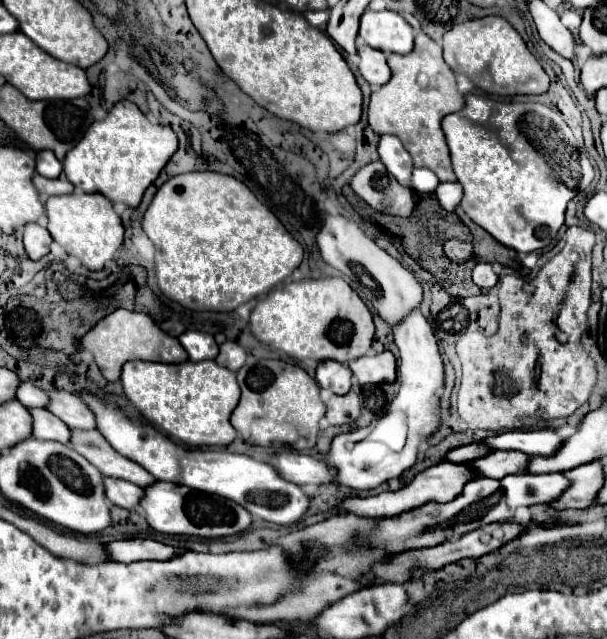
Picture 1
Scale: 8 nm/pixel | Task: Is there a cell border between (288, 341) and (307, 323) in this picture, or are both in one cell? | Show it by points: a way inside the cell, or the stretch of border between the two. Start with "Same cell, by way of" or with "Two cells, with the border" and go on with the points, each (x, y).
Same cell, by way of (296, 330)

